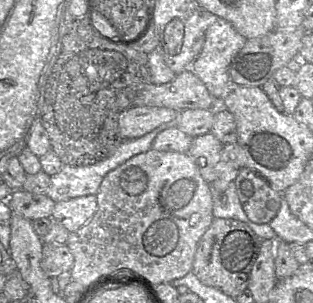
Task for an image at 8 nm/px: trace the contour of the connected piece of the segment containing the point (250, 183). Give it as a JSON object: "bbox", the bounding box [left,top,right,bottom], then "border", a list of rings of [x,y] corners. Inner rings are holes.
{"bbox":[234,167,283,224],"border":[[[243,167],[234,180],[240,204],[252,222],[269,224],[280,209],[283,194],[273,190],[257,171]]]}

